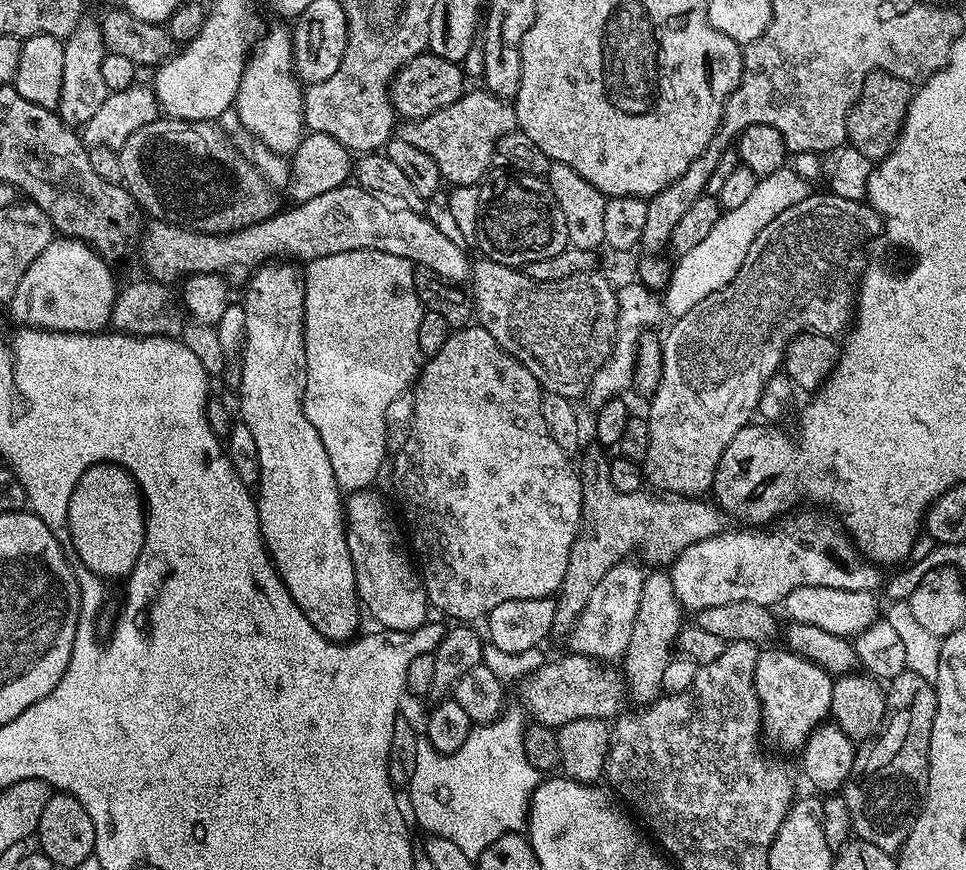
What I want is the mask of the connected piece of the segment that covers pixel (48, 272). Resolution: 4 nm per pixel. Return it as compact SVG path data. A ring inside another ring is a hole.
M71 236L53 238L30 262L30 270L22 274L22 282L18 282L18 290L14 290L10 301L12 316L17 325L45 328L47 332L99 332L109 323L112 307L116 305L118 283L112 277L109 261L102 259L91 244L83 240L73 240Z

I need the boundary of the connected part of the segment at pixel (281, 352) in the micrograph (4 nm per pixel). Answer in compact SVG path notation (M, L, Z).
M292 262L265 263L264 267L257 268L248 277L244 290L245 336L243 332L244 353L240 356L238 420L246 426L246 430L250 430L254 442L258 442L260 483L255 498L260 533L281 582L286 590L290 590L298 610L306 614L312 629L333 642L348 642L361 631L362 605L356 592L356 575L344 522L345 501L342 499L342 489L334 478L330 454L326 454L326 446L322 446L318 430L310 426L310 418L306 418L304 413L306 350L304 282L301 269Z

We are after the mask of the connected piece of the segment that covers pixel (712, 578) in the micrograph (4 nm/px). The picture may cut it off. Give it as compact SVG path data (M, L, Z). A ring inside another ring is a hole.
M820 510L808 511L812 512L793 511L763 530L721 530L717 536L694 542L694 546L686 546L686 550L679 552L670 564L674 594L681 609L688 611L689 608L689 613L695 614L710 610L710 606L726 606L726 602L743 600L749 600L763 608L772 608L783 605L786 597L802 586L830 586L830 590L862 590L875 593L876 587L879 589L882 584L881 565L873 564L852 543L851 536L844 531L835 515L825 514Z

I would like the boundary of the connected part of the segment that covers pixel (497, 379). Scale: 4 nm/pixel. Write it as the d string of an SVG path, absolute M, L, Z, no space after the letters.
M467 326L455 329L449 335L446 346L442 346L442 350L438 350L438 354L427 357L423 361L422 367L414 381L414 418L412 419L412 429L404 445L395 453L396 461L392 464L392 484L396 487L396 500L400 503L401 510L404 511L405 521L403 520L403 523L406 525L406 532L410 537L410 548L414 553L415 563L418 565L420 579L424 581L424 589L428 595L429 605L435 611L437 608L438 611L445 612L448 616L453 616L456 619L453 621L476 622L472 620L478 619L479 616L480 619L487 617L488 613L494 610L496 606L510 599L555 597L562 586L562 578L566 578L566 562L570 562L570 550L574 546L576 535L578 535L582 527L582 482L580 481L579 471L574 467L573 461L572 464L568 461L571 460L569 453L564 452L562 446L558 446L558 442L554 442L554 438L546 426L546 421L542 418L542 410L540 409L541 395L542 389L539 382L534 378L534 374L530 374L530 370L526 370L526 366L519 364L507 350L502 346L498 346L496 339L486 329L479 326Z

